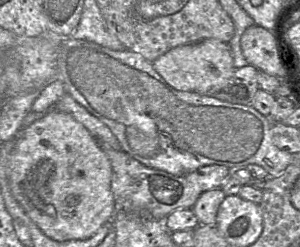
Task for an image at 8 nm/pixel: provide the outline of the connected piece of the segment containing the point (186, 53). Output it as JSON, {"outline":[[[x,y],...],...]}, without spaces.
{"outline":[[[216,39],[175,47],[154,60],[152,65],[174,89],[208,96],[223,90],[236,70],[228,43]]]}

